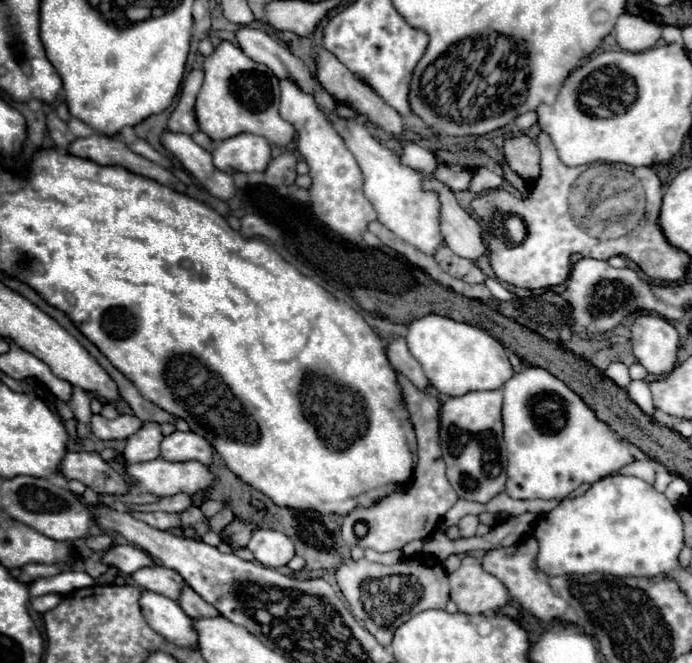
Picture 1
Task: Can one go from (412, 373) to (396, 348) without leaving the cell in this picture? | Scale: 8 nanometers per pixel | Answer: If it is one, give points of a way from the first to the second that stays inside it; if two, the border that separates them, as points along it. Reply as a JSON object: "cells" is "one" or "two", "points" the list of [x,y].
{"cells":"one","points":[[402,362]]}

